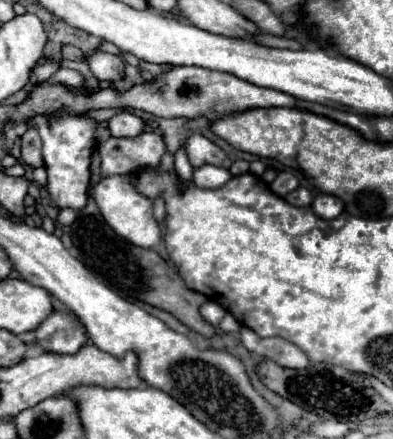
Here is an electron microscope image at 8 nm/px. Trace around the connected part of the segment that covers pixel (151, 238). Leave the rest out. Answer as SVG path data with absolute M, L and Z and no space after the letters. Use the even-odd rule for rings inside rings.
M102 176L100 182L90 188L90 196L98 204L104 220L114 228L114 232L134 246L152 248L162 240L160 224L152 214L152 200L136 190L134 176Z

